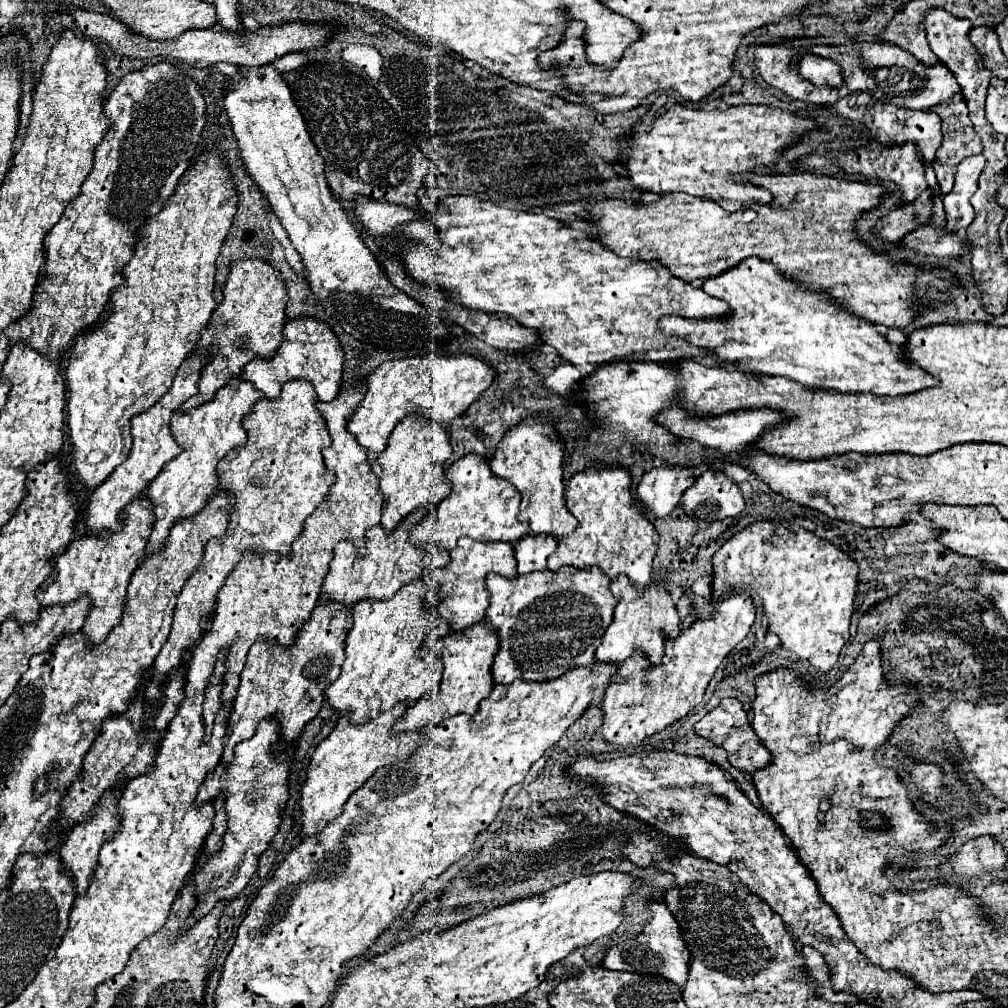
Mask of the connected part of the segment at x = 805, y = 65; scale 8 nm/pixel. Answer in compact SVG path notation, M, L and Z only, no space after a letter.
M806 54L802 58L800 74L816 86L838 86L838 82L842 82L842 76L838 74L838 64L834 60L818 58L814 54Z

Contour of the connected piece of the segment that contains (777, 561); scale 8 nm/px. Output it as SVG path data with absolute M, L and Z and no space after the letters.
M760 520L738 534L734 534L712 558L714 568L714 600L724 594L738 594L740 590L760 594L764 614L770 618L768 630L778 634L782 646L794 652L798 658L808 660L816 670L830 672L836 664L842 646L850 638L850 618L854 610L856 586L858 586L858 564L828 540L814 536L804 528L790 528L784 522Z

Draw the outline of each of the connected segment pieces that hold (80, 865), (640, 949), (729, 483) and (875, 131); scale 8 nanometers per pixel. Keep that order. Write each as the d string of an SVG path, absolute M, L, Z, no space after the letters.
M114 790L114 792L106 792L98 806L96 806L96 812L92 816L92 820L88 822L82 822L78 826L72 828L72 832L68 834L66 842L60 846L60 856L62 856L62 862L64 866L72 872L74 880L76 880L76 896L82 896L86 894L86 888L90 884L90 876L94 872L94 866L98 862L98 852L104 844L104 840L108 840L120 826L120 818L118 818L118 812L116 812L116 806L118 806L118 800L122 796L122 790Z
M652 900L650 902L652 920L644 926L644 930L632 938L624 940L622 944L616 944L608 948L608 952L602 958L602 966L608 970L628 970L628 972L640 972L640 974L658 974L668 980L672 980L678 986L684 986L686 982L686 970L690 962L690 954L686 950L686 944L682 942L678 922L670 914L664 902Z
M706 468L682 496L682 508L692 520L724 520L744 510L738 484L722 470Z
M850 94L850 98L842 98L842 102L836 102L834 106L830 106L832 114L840 114L844 118L850 120L860 120L864 122L872 136L878 142L890 144L890 142L918 142L918 150L920 150L920 158L928 164L934 160L934 154L940 146L940 118L934 112L922 112L922 110L906 110L906 108L898 108L898 106L882 106L882 102L870 100L872 96L866 94Z

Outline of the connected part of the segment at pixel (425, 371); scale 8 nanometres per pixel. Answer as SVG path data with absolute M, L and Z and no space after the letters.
M428 354L412 356L402 360L388 360L380 364L368 376L368 390L354 416L348 422L348 432L352 432L360 446L368 448L368 462L376 476L382 474L378 464L378 454L386 448L394 426L410 412L432 418L440 426L452 424L474 400L478 400L496 378L496 370L490 362L484 362L470 354Z

